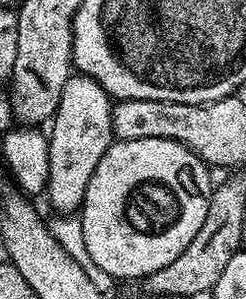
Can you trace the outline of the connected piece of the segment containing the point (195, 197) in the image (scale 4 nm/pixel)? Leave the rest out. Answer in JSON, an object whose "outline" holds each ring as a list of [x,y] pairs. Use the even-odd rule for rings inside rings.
{"outline":[[[141,137],[141,141],[121,139],[112,142],[111,147],[105,153],[105,157],[101,157],[97,169],[93,169],[93,177],[89,177],[89,185],[85,189],[81,208],[85,245],[89,248],[89,257],[93,257],[93,265],[105,269],[105,273],[109,273],[111,278],[116,281],[122,281],[122,279],[142,281],[146,279],[149,273],[157,273],[157,269],[165,269],[165,265],[169,265],[169,261],[177,261],[177,257],[181,257],[181,249],[185,249],[185,245],[189,245],[189,241],[193,241],[193,237],[197,237],[197,229],[201,229],[201,225],[207,216],[213,190],[211,174],[213,174],[212,168],[204,163],[203,158],[190,151],[185,145],[178,143],[176,139]]]}

